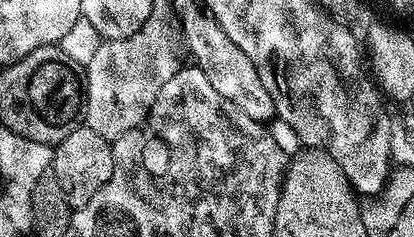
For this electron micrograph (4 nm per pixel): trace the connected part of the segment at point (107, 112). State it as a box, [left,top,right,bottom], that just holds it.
[83,16,182,141]

